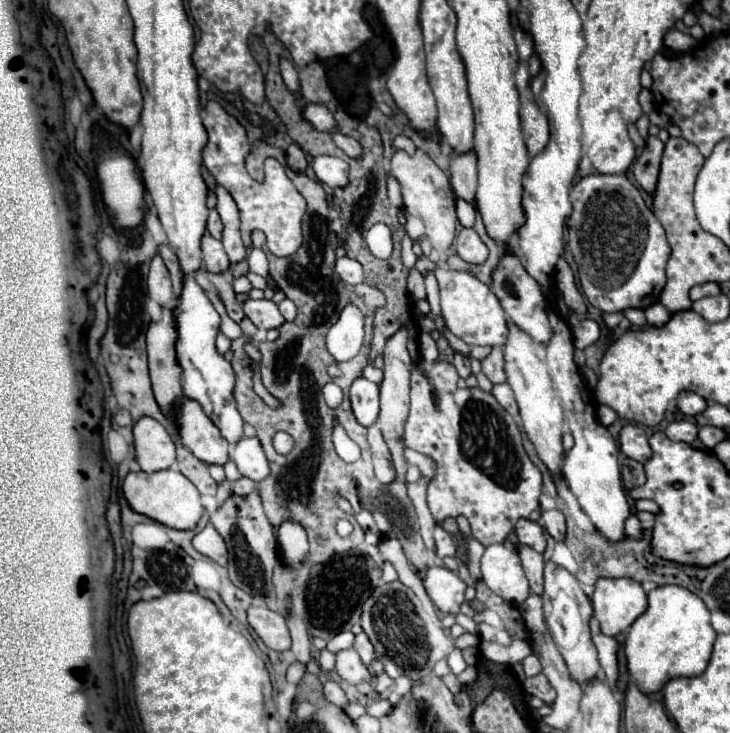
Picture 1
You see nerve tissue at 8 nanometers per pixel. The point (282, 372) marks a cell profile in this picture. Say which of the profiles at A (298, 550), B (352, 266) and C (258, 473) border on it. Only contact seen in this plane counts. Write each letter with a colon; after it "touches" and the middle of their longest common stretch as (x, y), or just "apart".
A: touches (303, 528)
B: touches (344, 280)
C: touches (266, 459)

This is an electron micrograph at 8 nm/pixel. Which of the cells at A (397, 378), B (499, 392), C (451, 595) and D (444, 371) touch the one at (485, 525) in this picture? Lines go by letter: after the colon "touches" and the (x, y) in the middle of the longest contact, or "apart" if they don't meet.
A: touches (409, 399)
B: touches (500, 404)
C: apart
D: touches (429, 377)

